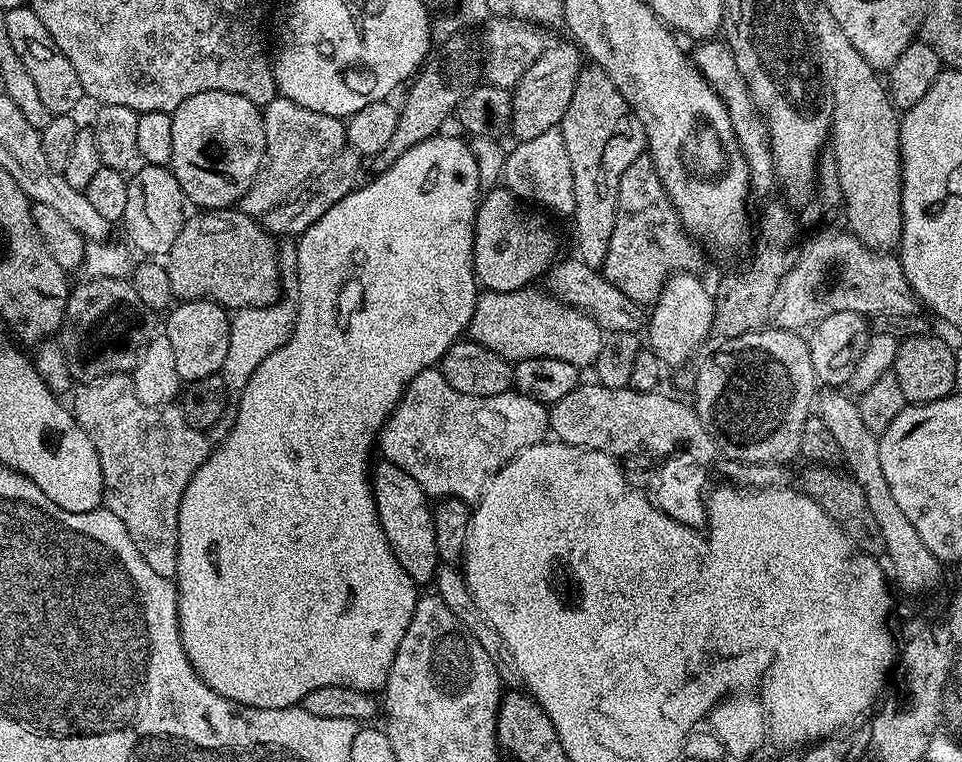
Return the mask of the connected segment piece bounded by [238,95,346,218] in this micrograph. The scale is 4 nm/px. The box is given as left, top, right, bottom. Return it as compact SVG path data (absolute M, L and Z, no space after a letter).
M281 95L263 105L262 115L266 134L264 157L250 190L238 205L239 211L257 218L296 195L320 167L346 147L346 124L339 115L315 112Z

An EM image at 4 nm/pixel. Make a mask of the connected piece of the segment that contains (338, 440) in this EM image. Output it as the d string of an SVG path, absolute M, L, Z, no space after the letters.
M432 134L425 139L409 143L407 145L409 148L385 172L378 173L369 184L362 185L363 183L361 183L359 186L353 187L352 191L346 194L346 198L334 202L334 206L330 206L330 210L326 210L326 214L322 214L322 218L318 218L318 222L311 224L298 237L297 244L300 245L296 248L296 284L300 287L300 296L298 295L296 325L292 331L292 336L282 346L278 346L278 350L274 350L274 354L267 356L262 361L262 366L258 366L258 370L254 370L254 374L250 374L246 386L239 389L240 405L236 409L234 408L236 421L230 430L230 434L226 434L226 438L219 441L209 451L206 462L202 462L202 466L198 466L194 478L190 478L190 486L186 486L186 494L182 494L182 506L178 510L178 570L174 577L178 622L180 623L180 641L186 650L188 661L192 663L199 676L204 679L206 686L210 686L215 692L222 694L222 698L230 698L242 706L265 708L266 710L291 708L303 702L306 694L310 694L310 690L314 690L318 686L346 686L350 690L358 690L359 692L379 693L383 689L384 683L388 680L390 666L394 662L394 654L398 654L398 646L406 634L406 626L410 626L410 618L414 618L414 606L418 599L418 585L412 581L410 574L406 574L406 570L402 570L402 562L398 562L398 558L394 558L394 550L390 550L390 542L382 530L378 510L374 502L370 469L374 464L372 452L374 456L380 429L387 422L388 415L399 406L400 399L404 396L405 390L408 389L408 383L418 374L422 374L422 370L437 367L440 359L446 354L446 350L450 350L450 346L454 346L456 341L465 335L470 318L474 314L474 306L478 295L478 281L476 272L472 268L472 247L474 246L474 230L476 229L476 210L479 208L482 199L480 164L476 161L476 156L472 153L472 148L466 141L459 140L456 136L436 135Z

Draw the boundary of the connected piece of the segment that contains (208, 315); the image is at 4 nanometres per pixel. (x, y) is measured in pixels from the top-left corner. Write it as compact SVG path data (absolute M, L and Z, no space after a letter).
M211 298L185 300L177 303L167 316L168 325L162 328L162 332L170 338L174 370L178 370L181 381L191 382L217 375L222 362L226 362L226 350L230 350L232 322L226 309Z

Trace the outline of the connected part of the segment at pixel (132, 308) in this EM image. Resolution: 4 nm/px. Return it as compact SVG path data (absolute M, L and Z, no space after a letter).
M98 277L85 279L84 282L85 284L80 284L77 288L75 285L69 291L64 322L58 333L58 339L66 354L66 362L70 366L73 381L97 380L119 372L131 373L142 354L142 350L152 341L154 313L146 306L142 306L142 298L138 298L138 294L134 294L131 283L127 279Z

